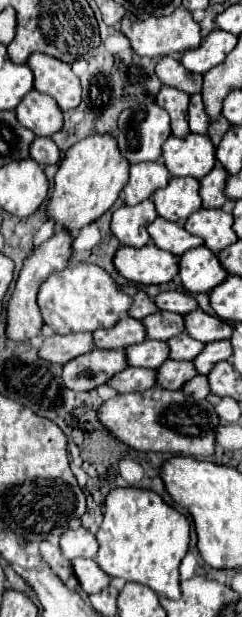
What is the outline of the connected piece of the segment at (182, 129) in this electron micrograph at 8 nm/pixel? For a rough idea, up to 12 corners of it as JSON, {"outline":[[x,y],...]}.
{"outline":[[162,86],[156,104],[170,114],[172,136],[188,136],[190,96]]}

